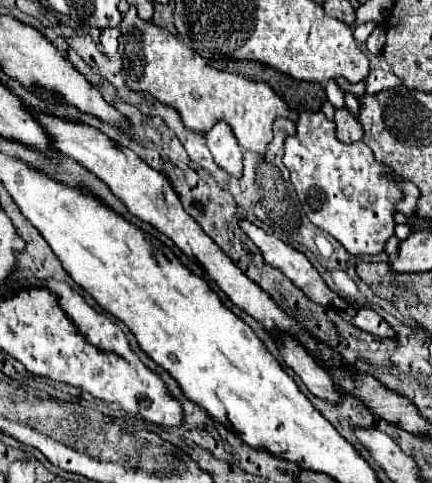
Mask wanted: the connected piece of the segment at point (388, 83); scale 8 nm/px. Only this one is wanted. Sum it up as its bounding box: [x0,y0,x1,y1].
[366,68,402,94]

